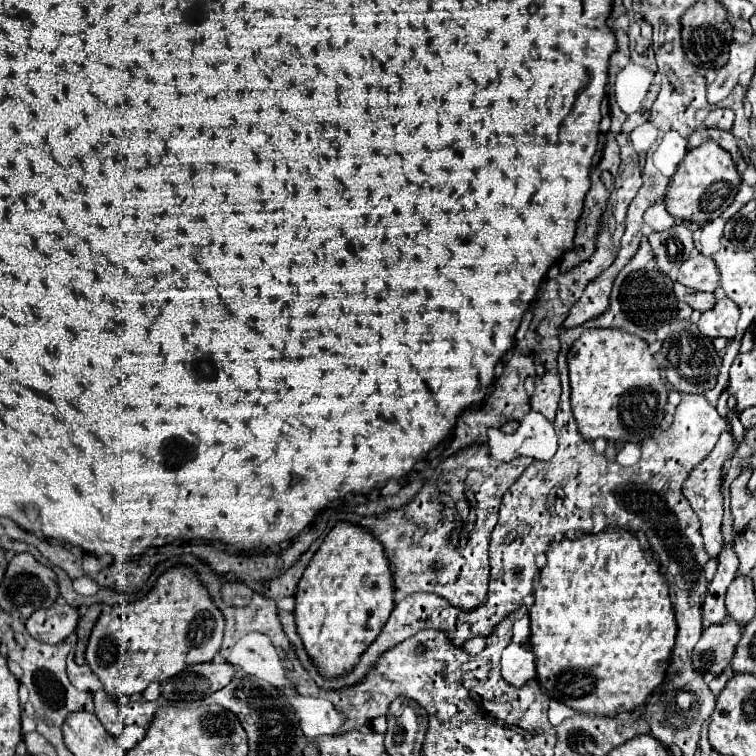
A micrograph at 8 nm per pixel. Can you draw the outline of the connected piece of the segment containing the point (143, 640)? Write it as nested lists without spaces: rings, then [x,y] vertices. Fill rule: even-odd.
[[[176,565],[158,577],[156,585],[146,597],[136,599],[128,605],[118,605],[112,609],[108,607],[106,611],[102,611],[88,641],[86,663],[104,683],[104,689],[112,699],[130,697],[134,693],[142,693],[152,681],[164,681],[174,677],[188,665],[212,661],[222,645],[224,623],[226,619],[222,611],[212,601],[212,595],[200,581],[198,573],[190,565]]]

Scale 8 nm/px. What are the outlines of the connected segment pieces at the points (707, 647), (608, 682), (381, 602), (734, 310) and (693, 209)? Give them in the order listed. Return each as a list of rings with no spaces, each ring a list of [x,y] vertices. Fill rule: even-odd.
[[[732,619],[720,625],[706,627],[692,653],[694,669],[706,681],[722,675],[734,657],[740,635],[742,635],[742,629]]]
[[[614,529],[614,533],[602,531],[602,533],[588,533],[582,535],[580,539],[574,541],[562,541],[558,547],[552,547],[546,553],[548,561],[544,565],[544,569],[540,571],[540,583],[542,587],[534,593],[536,601],[530,607],[530,645],[536,657],[536,677],[540,687],[554,699],[558,699],[560,703],[572,707],[578,713],[586,713],[586,715],[602,715],[602,717],[614,717],[622,711],[634,711],[640,705],[644,705],[646,697],[652,693],[654,687],[658,687],[664,679],[666,673],[666,661],[670,661],[670,651],[674,647],[674,637],[676,637],[676,619],[674,619],[674,611],[672,611],[672,601],[670,601],[670,593],[668,593],[668,583],[662,577],[662,573],[658,571],[658,565],[654,563],[654,555],[648,553],[640,547],[638,539],[626,531],[626,529]]]
[[[340,521],[332,527],[332,531],[326,535],[320,549],[310,559],[296,591],[296,625],[298,635],[302,637],[302,643],[312,657],[314,665],[320,669],[324,677],[338,677],[346,671],[350,671],[358,657],[368,649],[372,641],[382,633],[392,609],[394,609],[394,575],[390,571],[390,563],[386,557],[386,551],[382,549],[382,543],[370,533],[370,529],[360,529],[358,525]]]
[[[722,299],[716,301],[716,305],[702,313],[700,321],[698,321],[698,329],[704,337],[726,337],[726,339],[734,339],[736,335],[736,323],[740,317],[740,309],[738,305],[734,305],[734,301],[730,299]]]
[[[708,141],[706,145],[690,149],[684,161],[678,165],[666,189],[666,197],[664,197],[666,211],[674,219],[708,223],[720,217],[720,213],[734,201],[738,187],[740,187],[740,175],[736,171],[736,163],[732,161],[730,153],[726,153],[714,141]]]

